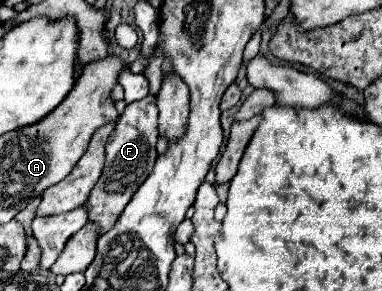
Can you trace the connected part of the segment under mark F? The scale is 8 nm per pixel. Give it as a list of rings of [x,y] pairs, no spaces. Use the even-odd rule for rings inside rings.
[[[147,95],[139,101],[133,101],[125,107],[125,111],[117,119],[117,129],[107,141],[105,153],[107,161],[103,167],[103,175],[93,187],[89,199],[87,199],[87,209],[89,209],[89,221],[95,221],[101,227],[101,233],[109,231],[115,221],[119,219],[121,211],[125,205],[131,201],[133,193],[143,185],[145,177],[149,177],[155,159],[157,159],[157,103],[155,95]]]

